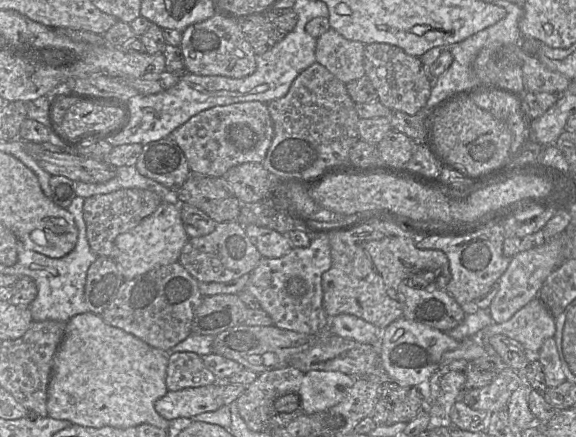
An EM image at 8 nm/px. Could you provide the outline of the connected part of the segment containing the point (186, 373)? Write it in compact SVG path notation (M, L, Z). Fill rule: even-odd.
M194 352L170 354L166 373L168 391L207 386L216 382L216 376L206 368L198 354Z

